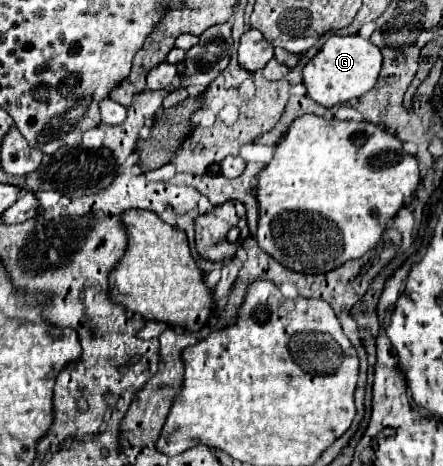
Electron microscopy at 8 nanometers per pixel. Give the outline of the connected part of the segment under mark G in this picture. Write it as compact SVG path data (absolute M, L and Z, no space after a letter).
M330 36L322 50L304 66L304 86L314 102L334 108L370 92L378 82L380 68L382 54L370 40L362 36Z

